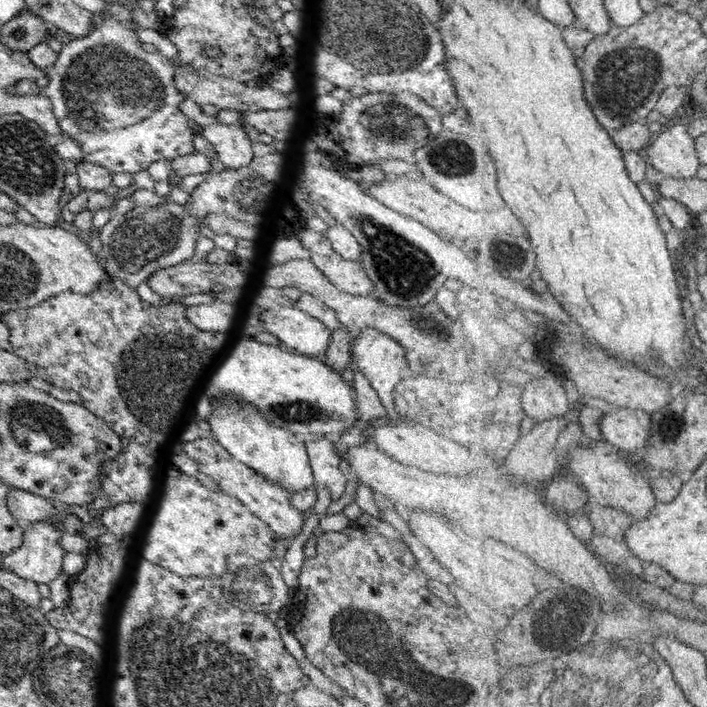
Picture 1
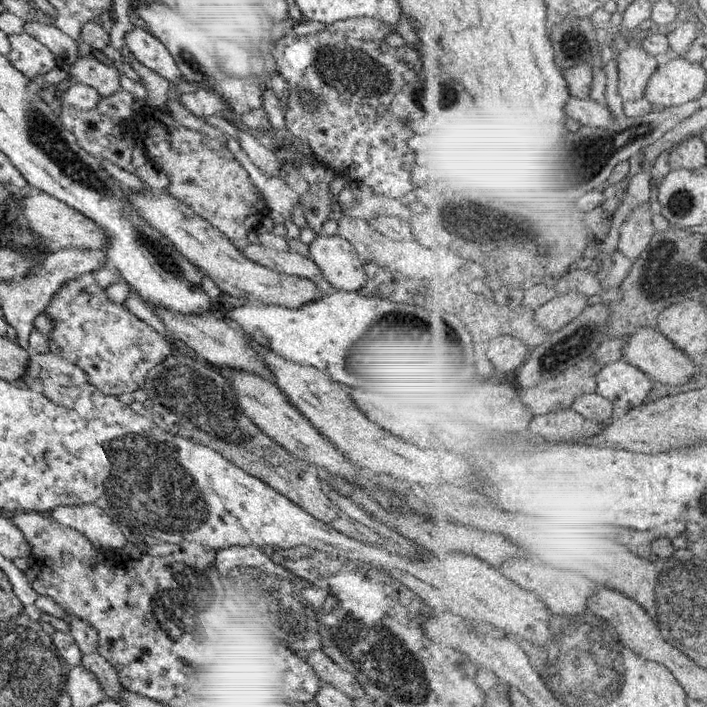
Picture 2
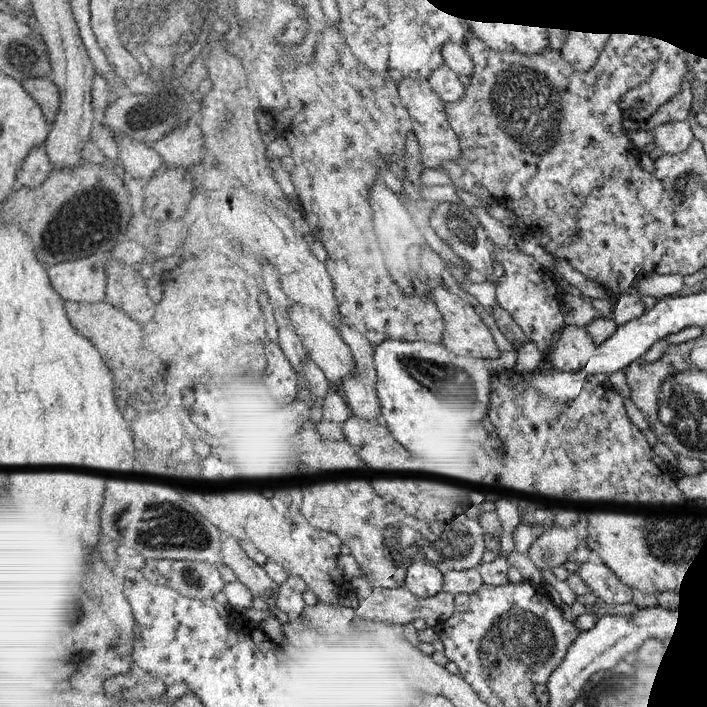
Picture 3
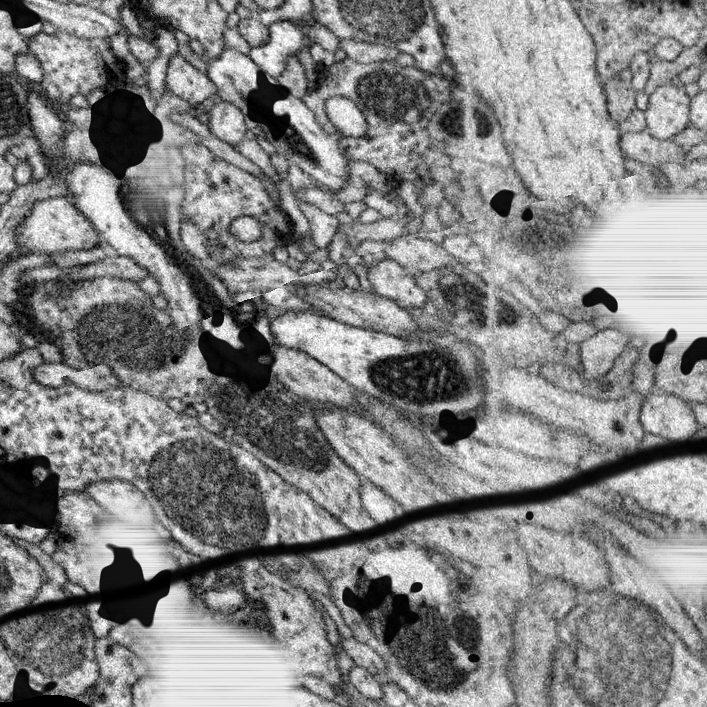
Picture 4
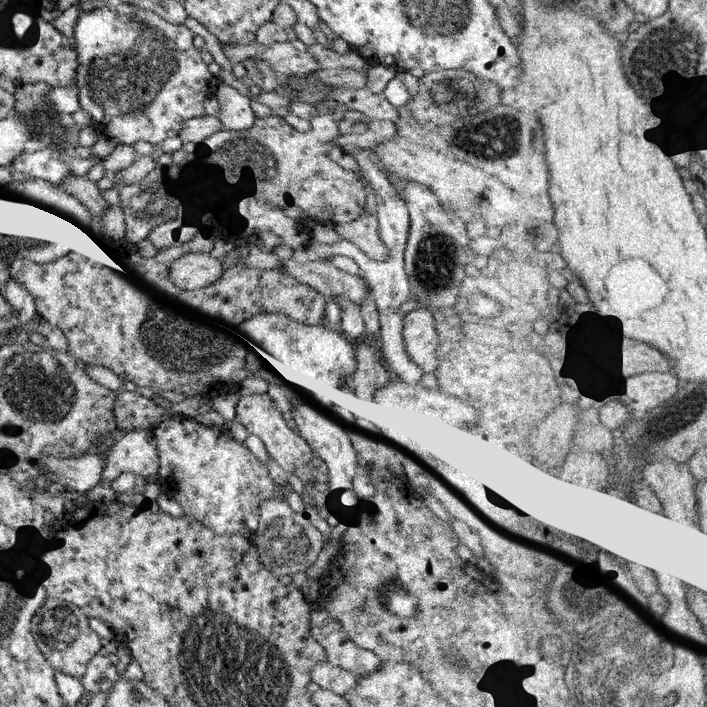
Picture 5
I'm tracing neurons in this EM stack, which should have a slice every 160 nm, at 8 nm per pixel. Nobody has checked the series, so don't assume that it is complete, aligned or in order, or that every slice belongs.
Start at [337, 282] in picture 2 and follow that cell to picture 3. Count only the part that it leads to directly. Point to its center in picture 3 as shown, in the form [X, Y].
[282, 383]

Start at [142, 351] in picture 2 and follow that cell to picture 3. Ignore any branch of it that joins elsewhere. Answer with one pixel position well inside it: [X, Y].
[575, 442]

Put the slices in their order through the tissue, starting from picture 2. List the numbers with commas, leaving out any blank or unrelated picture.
2, 4, 1, 5, 3

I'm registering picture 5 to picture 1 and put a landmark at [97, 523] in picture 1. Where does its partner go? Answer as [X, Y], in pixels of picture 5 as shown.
[92, 479]

